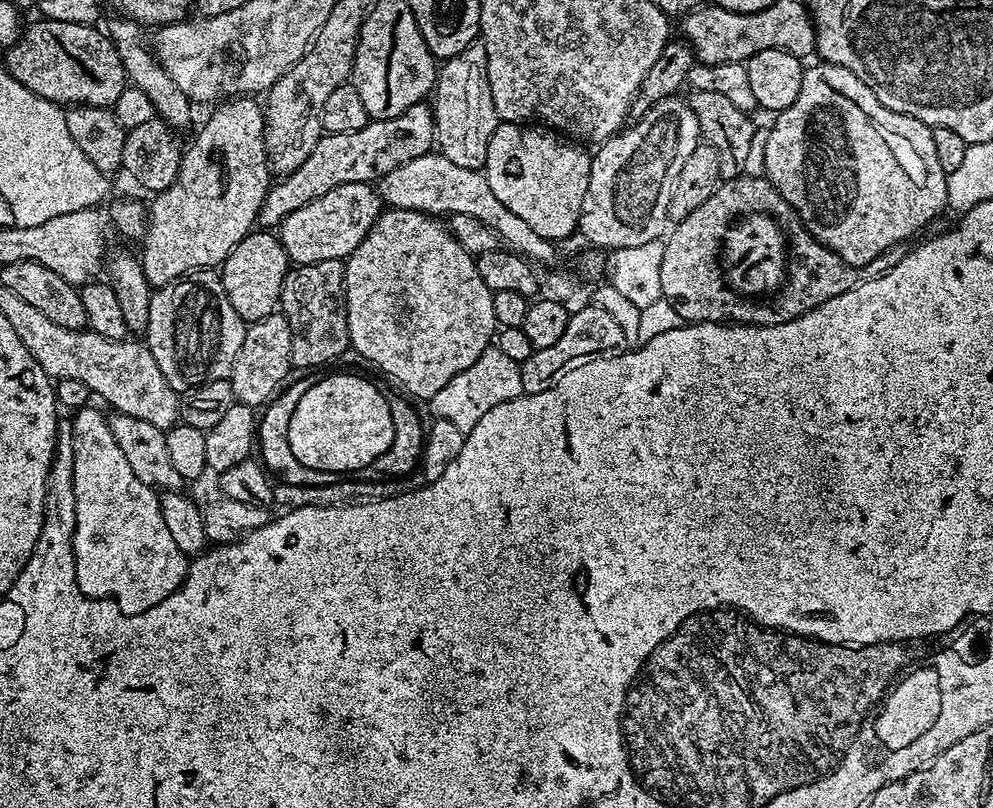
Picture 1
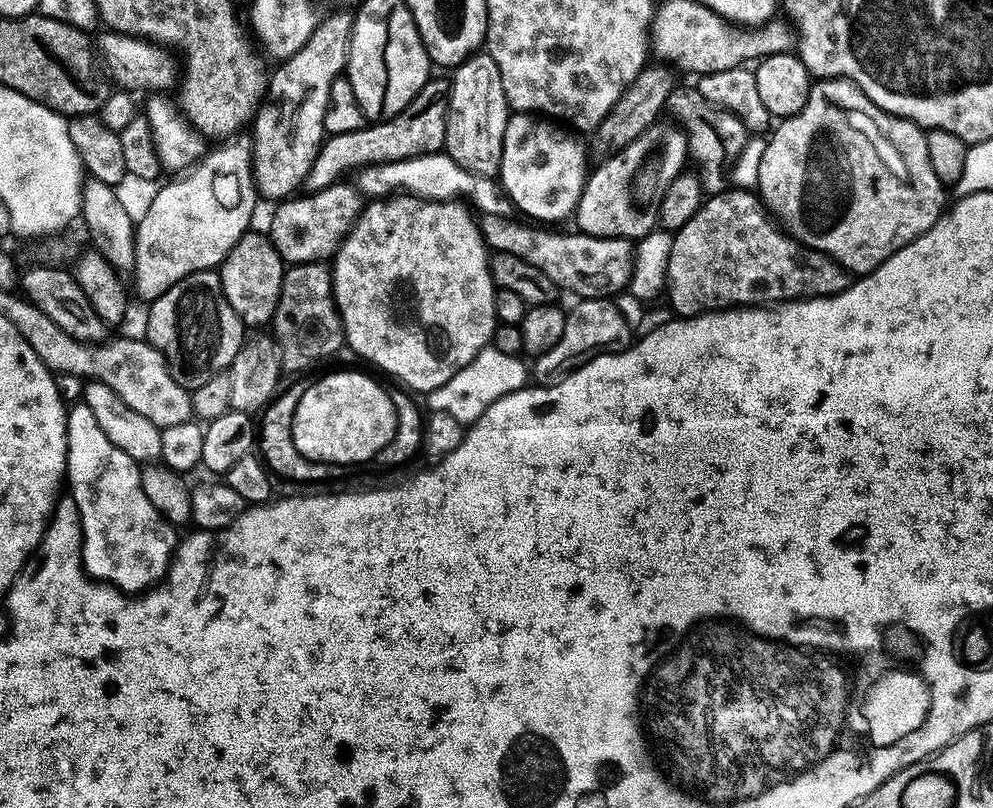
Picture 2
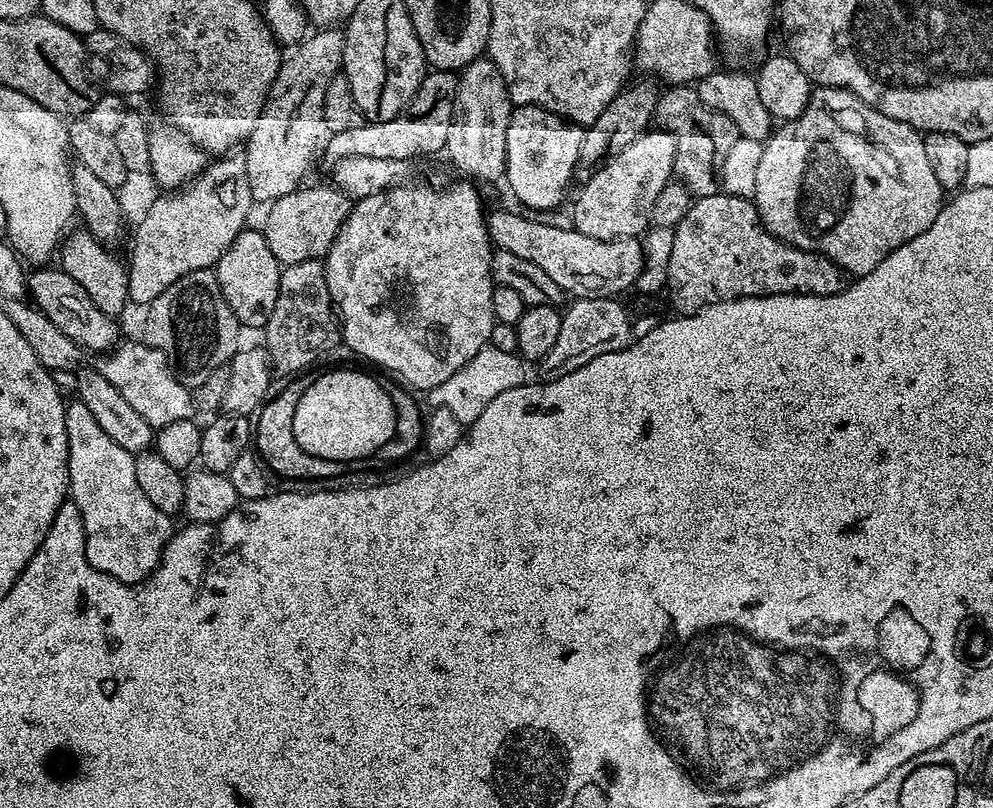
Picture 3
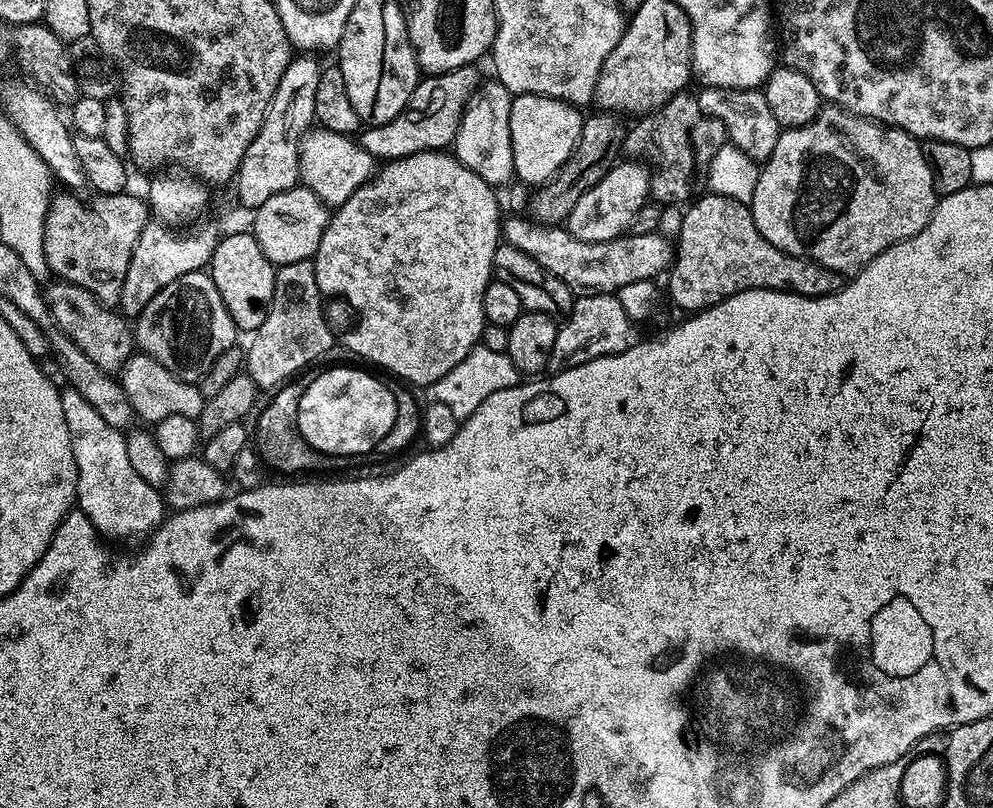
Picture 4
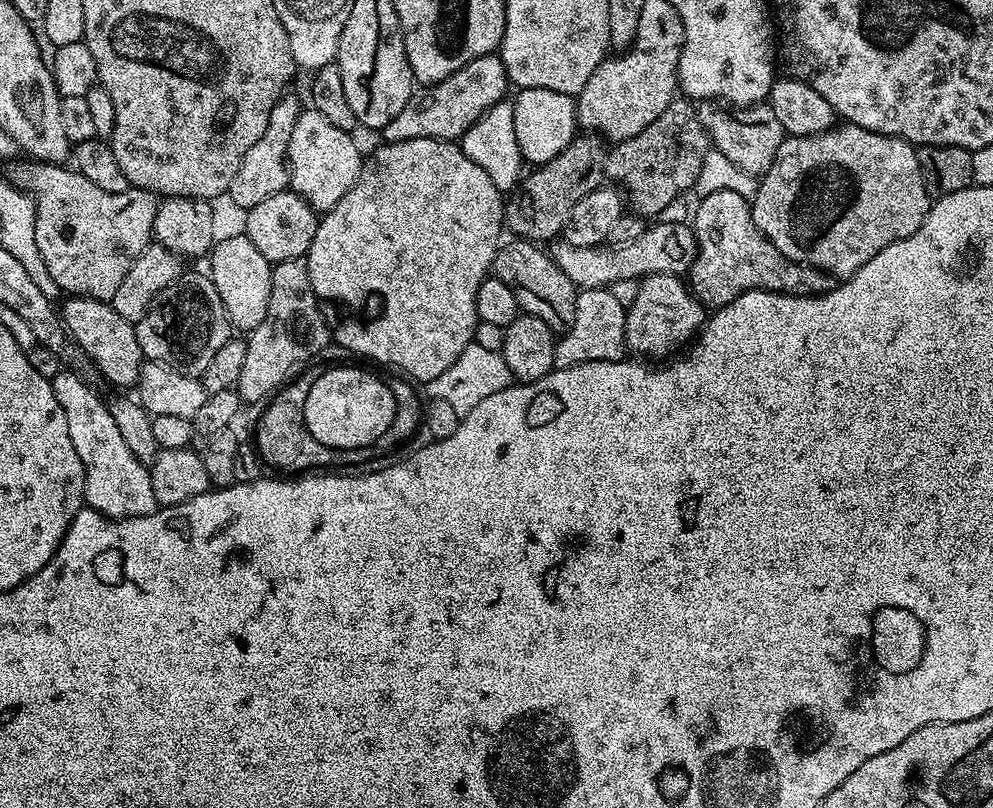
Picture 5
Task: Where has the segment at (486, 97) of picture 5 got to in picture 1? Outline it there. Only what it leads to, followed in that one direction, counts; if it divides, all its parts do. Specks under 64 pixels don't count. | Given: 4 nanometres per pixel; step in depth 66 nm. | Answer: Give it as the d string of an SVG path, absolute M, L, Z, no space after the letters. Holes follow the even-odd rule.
M421 102L389 120L372 120L362 126L362 130L354 130L354 134L321 135L318 146L310 150L310 158L306 158L294 174L279 177L269 187L268 196L260 208L259 223L265 229L275 229L286 217L294 214L294 210L306 206L314 198L322 198L322 194L326 194L326 190L334 190L334 186L346 182L376 182L390 174L390 170L414 158L429 155L436 139L432 113L433 109L427 103Z

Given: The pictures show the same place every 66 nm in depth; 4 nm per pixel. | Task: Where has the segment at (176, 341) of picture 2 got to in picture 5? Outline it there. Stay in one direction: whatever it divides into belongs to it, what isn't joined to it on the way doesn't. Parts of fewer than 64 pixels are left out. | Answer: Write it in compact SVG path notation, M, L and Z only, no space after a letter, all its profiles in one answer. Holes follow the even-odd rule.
M185 271L179 280L162 290L135 326L138 346L142 346L145 361L153 360L187 376L199 377L206 370L206 366L210 366L214 354L218 354L220 347L230 339L230 325L226 310L222 306L222 298L218 298L218 290L214 290L211 275L204 273L203 276L200 272Z

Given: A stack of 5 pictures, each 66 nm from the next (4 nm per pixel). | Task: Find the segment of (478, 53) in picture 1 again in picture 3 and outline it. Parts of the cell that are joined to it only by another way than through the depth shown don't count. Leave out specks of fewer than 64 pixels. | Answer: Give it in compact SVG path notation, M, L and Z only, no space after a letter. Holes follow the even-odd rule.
M481 56L458 76L446 157L469 181L505 179L506 130L514 105L495 63Z

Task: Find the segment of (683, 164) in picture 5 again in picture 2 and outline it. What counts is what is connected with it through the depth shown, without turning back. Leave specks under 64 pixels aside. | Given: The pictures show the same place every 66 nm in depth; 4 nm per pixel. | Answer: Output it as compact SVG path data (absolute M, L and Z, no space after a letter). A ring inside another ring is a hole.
M677 86L669 96L667 111L673 112L675 119L683 126L688 135L688 150L691 159L700 163L699 173L708 196L716 196L727 192L730 188L732 165L742 154L746 142L750 138L749 129L730 110L720 108L714 102L702 98L695 86Z

